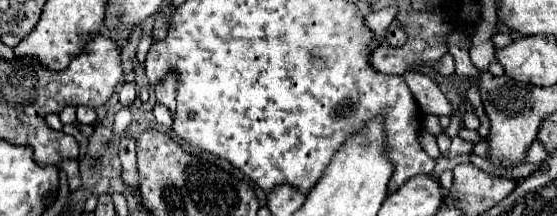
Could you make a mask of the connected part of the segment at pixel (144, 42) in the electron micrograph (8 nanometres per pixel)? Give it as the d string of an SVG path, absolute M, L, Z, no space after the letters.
M143 30L143 32L141 32L141 38L139 38L139 44L137 44L137 60L139 60L141 64L145 64L145 56L147 56L149 48L151 48L151 42L153 42L151 32Z

